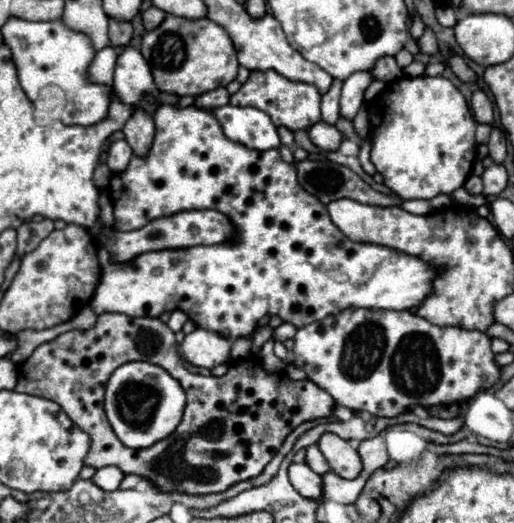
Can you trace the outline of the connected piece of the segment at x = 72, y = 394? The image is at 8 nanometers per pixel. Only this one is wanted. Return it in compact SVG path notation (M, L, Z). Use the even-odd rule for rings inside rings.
M100 314L96 324L88 330L70 330L54 338L52 342L46 342L38 346L32 356L20 364L18 370L20 382L16 384L18 392L26 394L38 394L48 400L54 400L62 406L62 410L72 418L74 424L78 424L84 432L90 434L92 446L88 456L84 458L86 466L104 468L104 466L118 466L124 474L138 474L148 478L152 484L156 484L164 492L188 492L188 494L210 494L210 492L224 492L232 484L254 478L262 472L262 468L272 460L274 452L282 446L284 438L302 422L326 418L332 414L334 400L332 396L318 388L310 380L294 382L284 372L280 374L268 374L260 364L254 360L240 360L228 368L228 372L220 378L216 376L200 376L192 374L182 366L182 360L178 356L178 344L174 332L168 328L168 324L160 322L158 318L130 318L126 314ZM126 362L150 362L160 368L164 368L172 378L176 378L184 392L186 392L186 408L180 426L164 440L142 448L132 450L124 446L112 426L108 426L108 418L104 414L104 386L110 378L110 374L126 364Z

